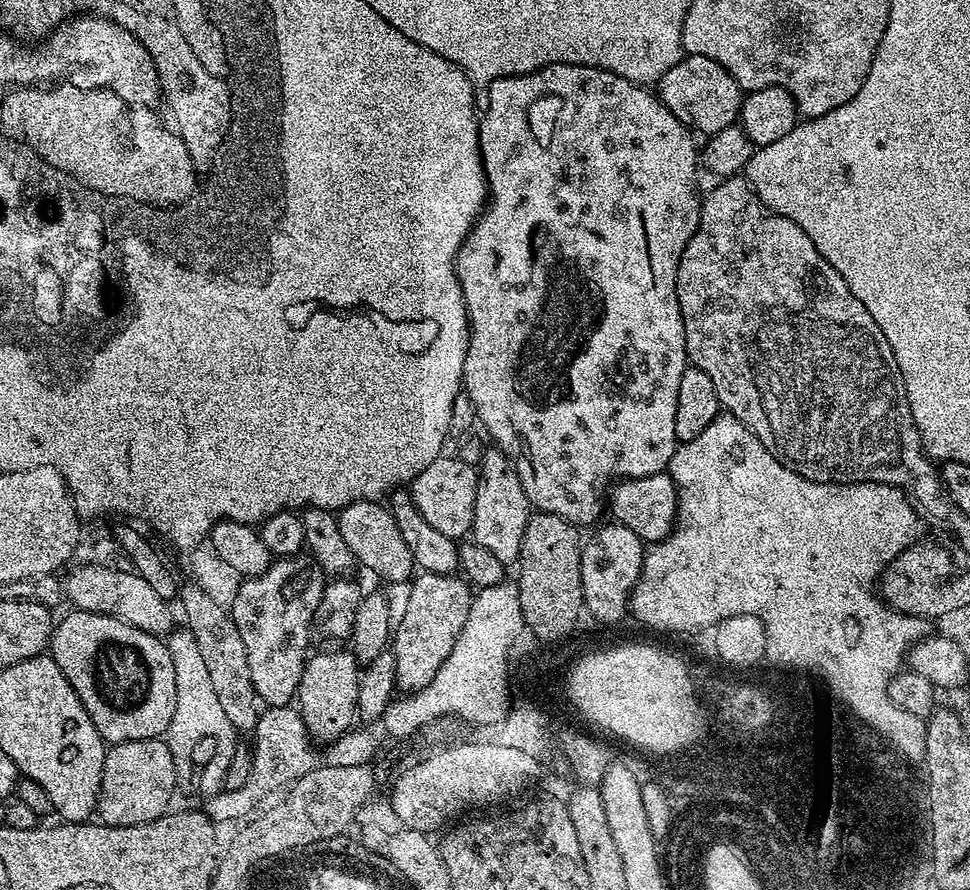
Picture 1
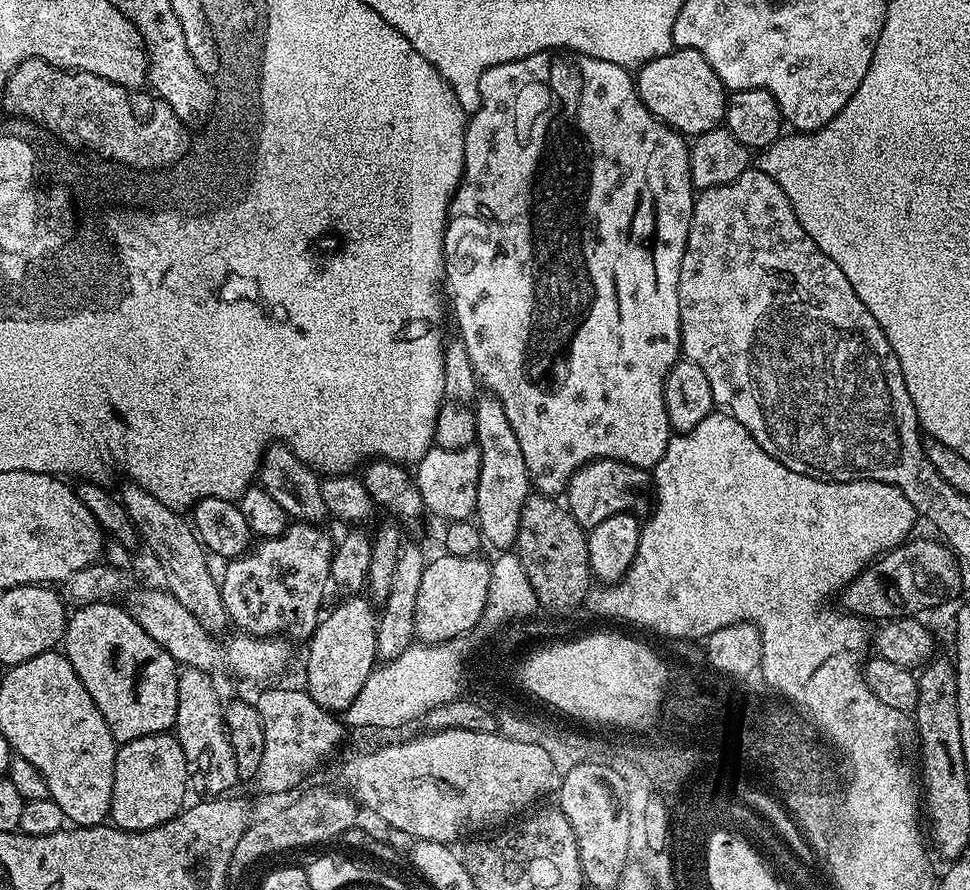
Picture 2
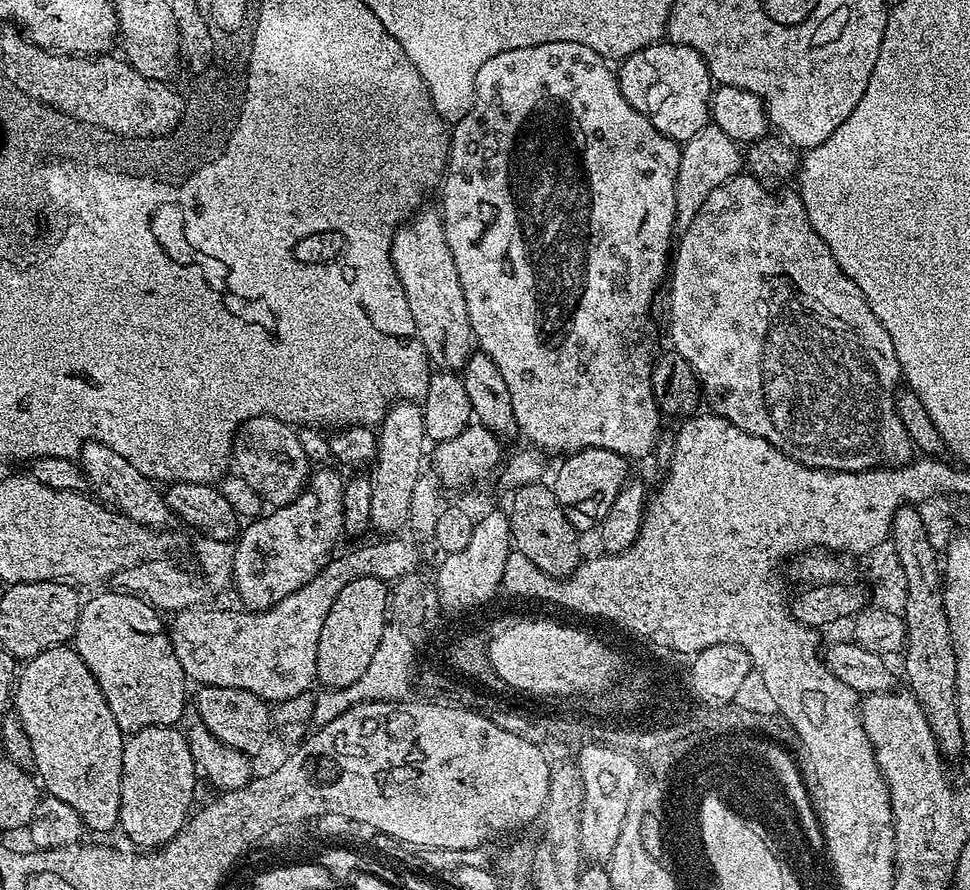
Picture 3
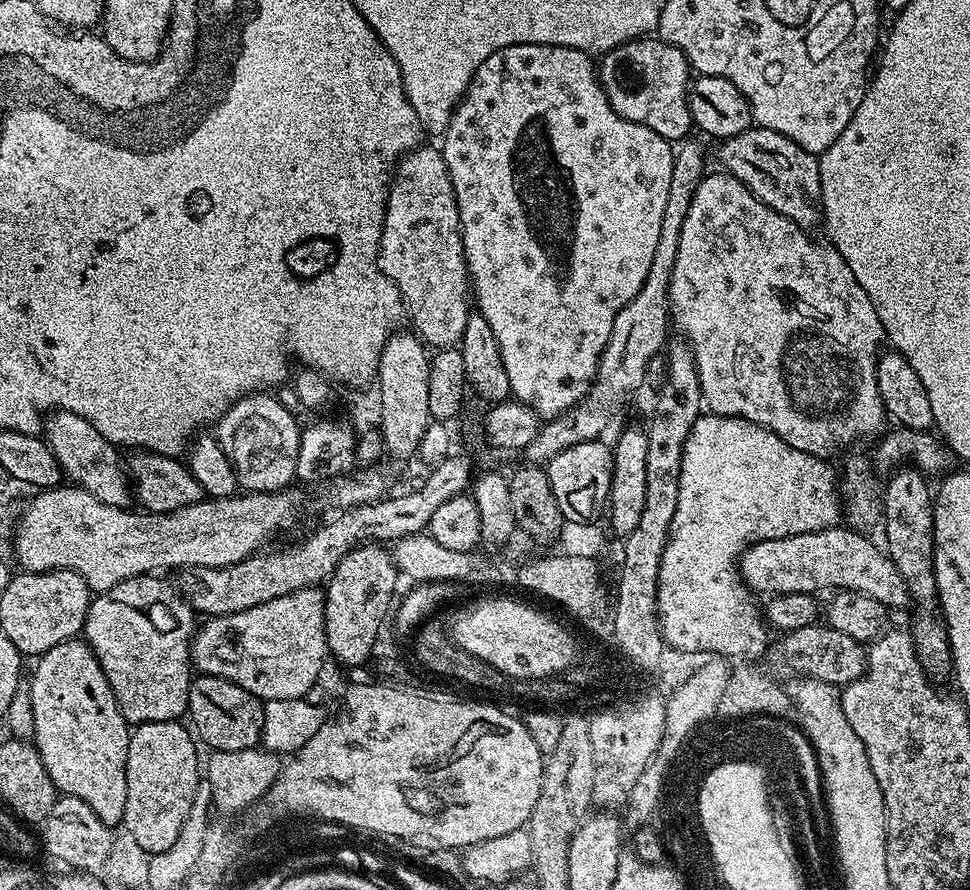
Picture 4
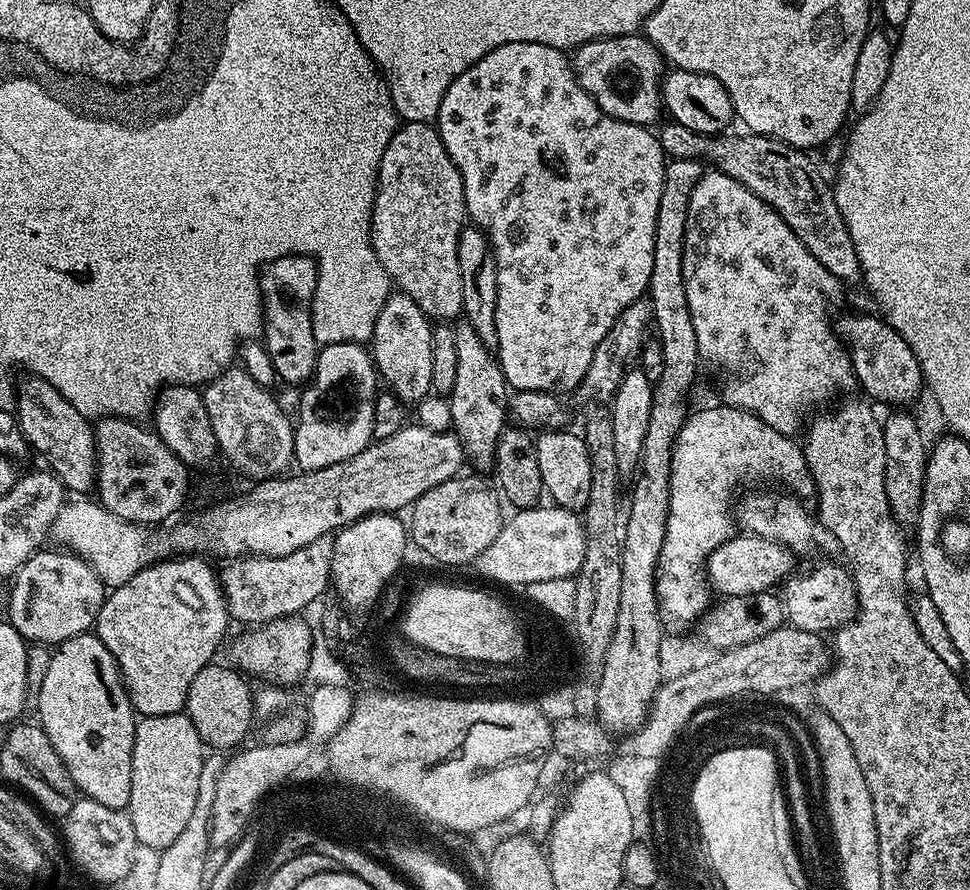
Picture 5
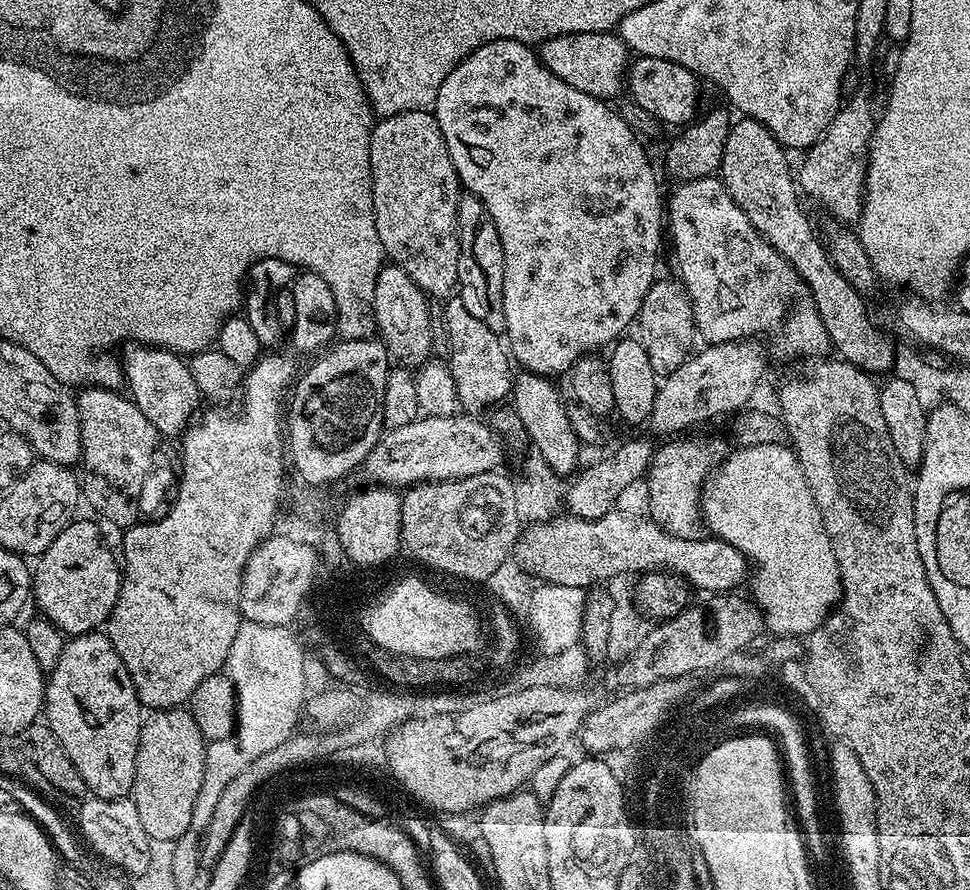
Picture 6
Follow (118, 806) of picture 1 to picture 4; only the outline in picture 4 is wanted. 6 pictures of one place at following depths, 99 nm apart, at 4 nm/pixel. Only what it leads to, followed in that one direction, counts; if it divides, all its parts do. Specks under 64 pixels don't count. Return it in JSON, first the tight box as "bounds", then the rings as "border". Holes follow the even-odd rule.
{"bounds":[123,720,202,850],"border":[[[163,720],[138,724],[131,729],[126,754],[126,814],[123,831],[136,835],[136,840],[145,849],[162,848],[170,850],[182,831],[182,822],[186,822],[186,814],[190,814],[190,806],[194,806],[196,787],[202,779],[202,760],[196,757],[197,741],[187,727],[183,728],[180,720]]]}

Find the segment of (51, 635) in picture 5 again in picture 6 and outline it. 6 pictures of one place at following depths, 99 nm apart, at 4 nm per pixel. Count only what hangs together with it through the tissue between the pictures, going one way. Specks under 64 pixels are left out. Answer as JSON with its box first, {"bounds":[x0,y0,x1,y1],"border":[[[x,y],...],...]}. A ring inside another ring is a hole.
{"bounds":[31,519,122,637],"border":[[[73,519],[57,537],[50,542],[50,546],[35,561],[34,571],[31,573],[31,599],[36,600],[40,607],[39,615],[54,625],[65,637],[85,636],[87,632],[97,631],[101,626],[107,625],[108,617],[112,615],[114,606],[118,602],[122,568],[118,563],[118,556],[104,545],[100,537],[101,525],[95,519]]]}

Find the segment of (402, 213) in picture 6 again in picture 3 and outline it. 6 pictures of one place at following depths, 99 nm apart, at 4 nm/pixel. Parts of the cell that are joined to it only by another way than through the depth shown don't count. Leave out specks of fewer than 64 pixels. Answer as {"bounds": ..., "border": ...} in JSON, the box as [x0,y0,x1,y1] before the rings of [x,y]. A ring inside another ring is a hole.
{"bounds":[392,212,474,372],"border":[[[423,212],[416,214],[421,216],[413,215],[397,228],[392,240],[392,265],[404,287],[406,302],[410,302],[416,337],[422,342],[429,361],[437,369],[460,372],[474,351],[470,314],[466,314],[466,296],[462,294],[462,282],[458,282],[454,254],[450,254],[448,249],[441,213]]]}

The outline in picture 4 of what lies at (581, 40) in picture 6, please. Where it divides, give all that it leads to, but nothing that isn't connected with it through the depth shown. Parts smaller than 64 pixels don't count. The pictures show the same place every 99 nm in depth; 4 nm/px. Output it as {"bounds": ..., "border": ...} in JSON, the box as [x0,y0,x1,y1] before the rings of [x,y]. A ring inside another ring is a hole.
{"bounds":[598,38,693,142],"border":[[[659,38],[631,40],[599,57],[598,75],[610,106],[622,118],[646,126],[670,142],[683,141],[693,131],[688,105],[690,65],[674,45]]]}

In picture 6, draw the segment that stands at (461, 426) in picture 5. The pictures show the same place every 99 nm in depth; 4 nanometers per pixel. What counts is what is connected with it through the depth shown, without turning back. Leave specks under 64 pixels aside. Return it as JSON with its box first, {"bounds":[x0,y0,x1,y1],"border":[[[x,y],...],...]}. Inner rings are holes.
{"bounds":[442,298,514,414],"border":[[[452,298],[445,304],[448,305],[443,305],[442,311],[448,335],[446,363],[454,374],[454,386],[458,386],[460,408],[472,414],[491,410],[507,401],[512,390],[514,371],[509,349],[505,341],[494,330],[490,330],[490,326],[486,326],[486,322],[478,322],[478,318],[466,310],[460,299]]]}

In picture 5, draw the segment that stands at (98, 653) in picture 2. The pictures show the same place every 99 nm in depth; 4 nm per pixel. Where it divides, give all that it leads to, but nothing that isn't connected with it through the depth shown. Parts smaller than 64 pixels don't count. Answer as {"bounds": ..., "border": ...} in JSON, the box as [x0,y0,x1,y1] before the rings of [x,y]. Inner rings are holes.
{"bounds":[94,554,230,716],"border":[[[199,554],[178,556],[170,560],[157,560],[156,563],[149,564],[147,568],[143,568],[138,574],[134,574],[134,578],[130,578],[130,582],[111,589],[105,595],[104,605],[94,625],[94,635],[104,643],[106,650],[110,650],[110,654],[116,659],[116,664],[120,668],[120,676],[124,679],[124,689],[128,691],[128,697],[133,709],[140,716],[161,716],[162,714],[174,714],[181,711],[188,703],[190,682],[194,682],[194,677],[198,675],[198,670],[202,670],[207,664],[213,663],[215,656],[212,655],[219,650],[220,643],[223,642],[224,635],[228,632],[230,617],[228,603],[224,601],[224,589],[220,586],[217,569],[212,569],[208,564],[211,563]]]}

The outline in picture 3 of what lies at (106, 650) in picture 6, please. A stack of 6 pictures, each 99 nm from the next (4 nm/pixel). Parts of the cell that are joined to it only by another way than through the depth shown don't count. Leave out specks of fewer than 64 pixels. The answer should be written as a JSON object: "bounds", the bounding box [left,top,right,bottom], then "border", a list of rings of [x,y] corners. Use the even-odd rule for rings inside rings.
{"bounds":[14,647,126,833],"border":[[[75,647],[51,648],[42,654],[38,654],[33,660],[27,661],[19,669],[18,679],[14,685],[14,714],[22,722],[22,730],[26,730],[26,734],[30,736],[30,742],[34,746],[34,762],[36,763],[34,772],[43,791],[54,798],[62,798],[62,802],[66,802],[66,806],[78,810],[78,818],[82,818],[85,829],[89,833],[108,832],[111,828],[115,829],[120,822],[120,807],[122,806],[122,750],[126,736],[120,731],[118,722],[114,722],[114,714],[110,714],[110,706],[106,706],[106,698],[102,694],[94,674],[90,674],[86,662],[82,662],[82,658],[77,654]]]}

